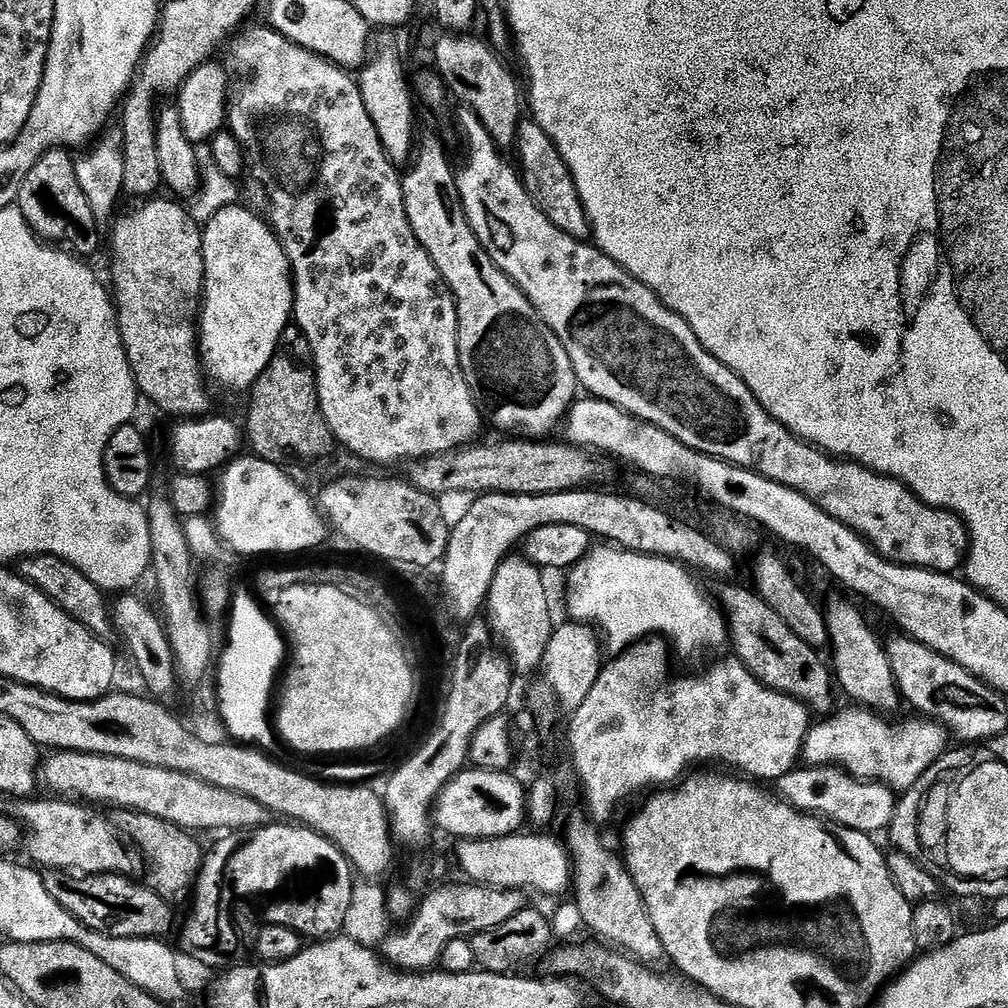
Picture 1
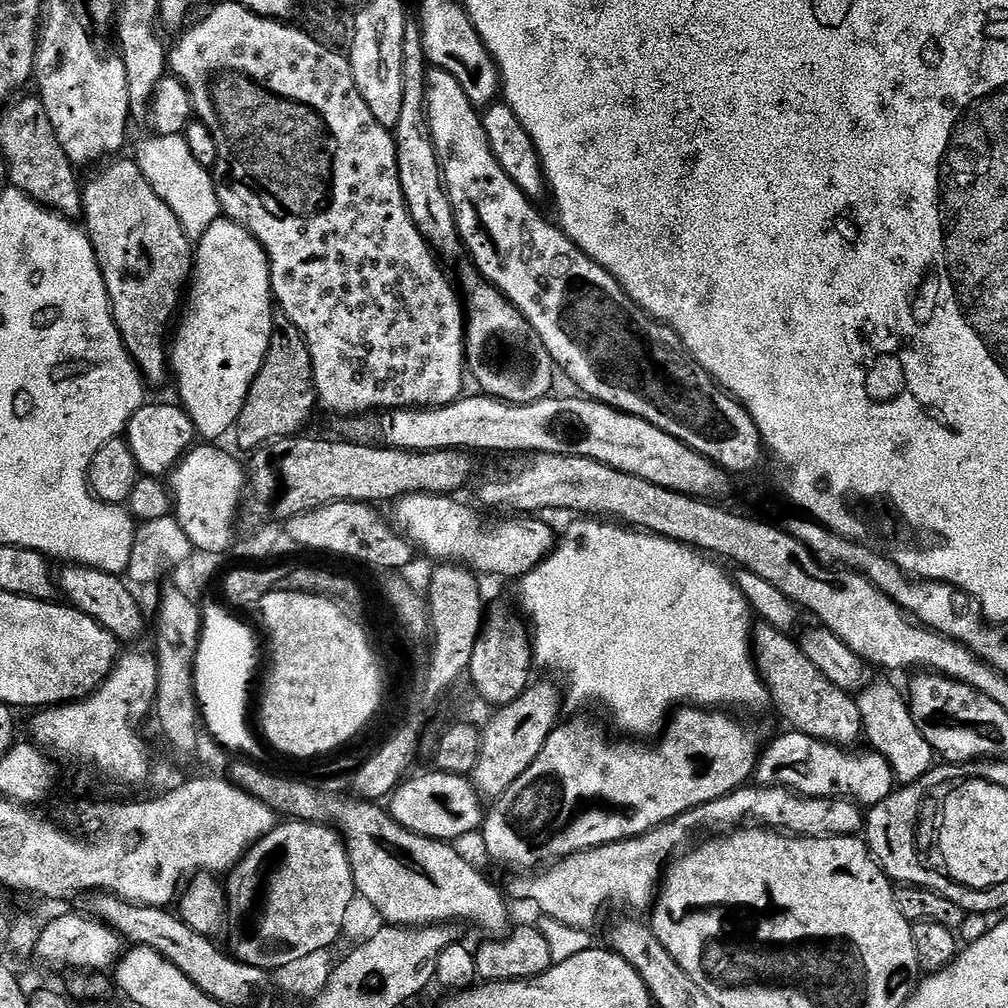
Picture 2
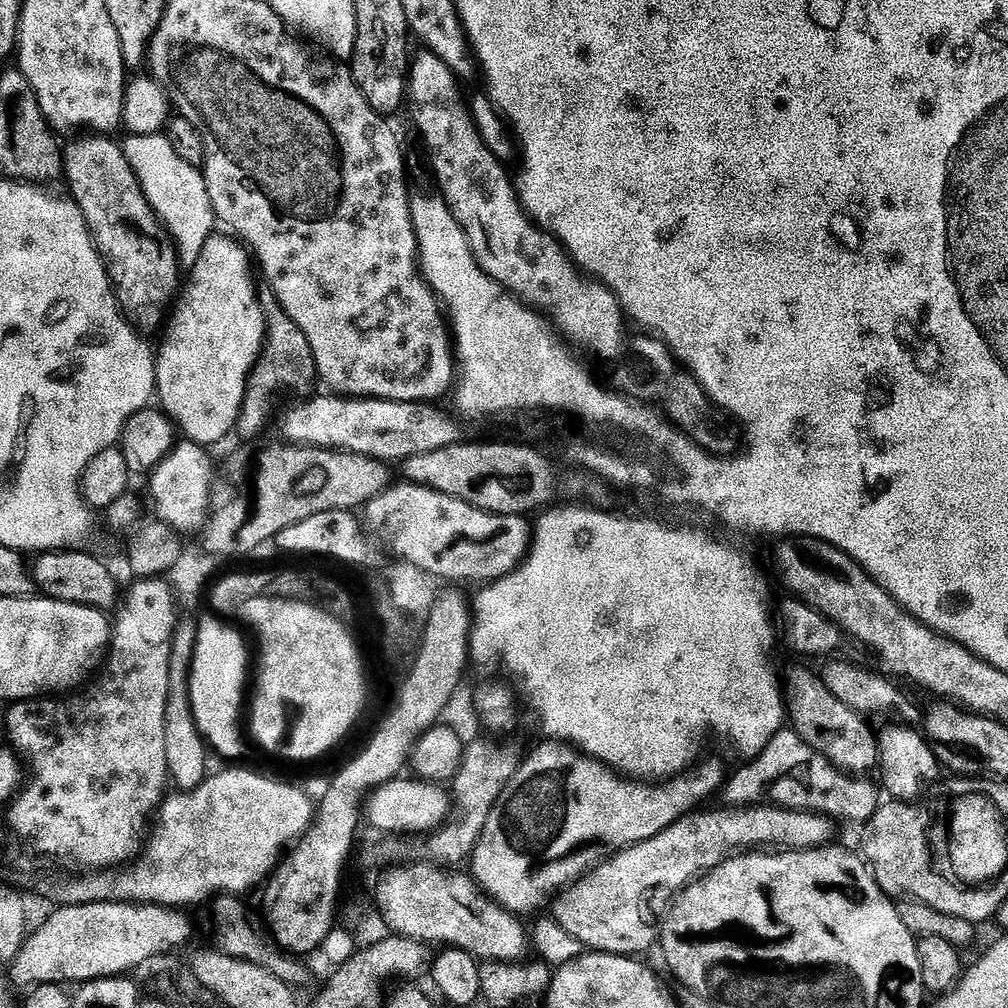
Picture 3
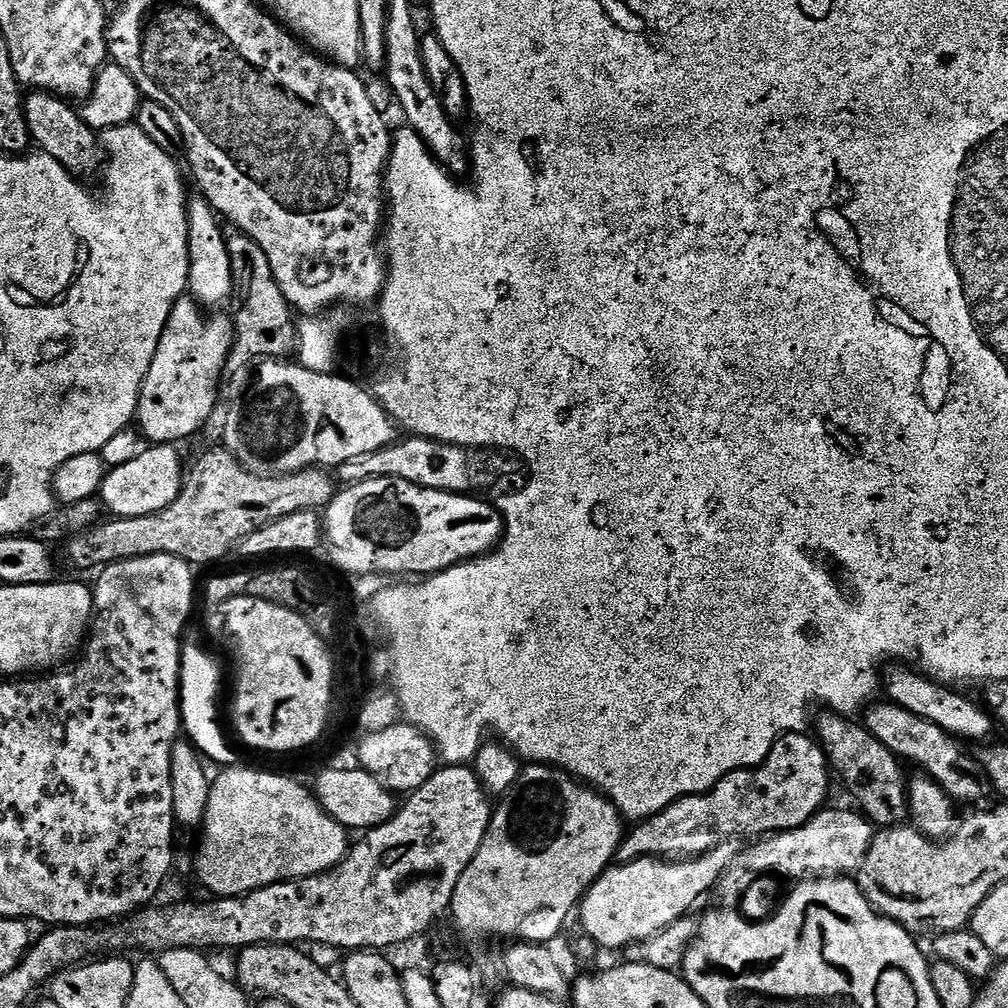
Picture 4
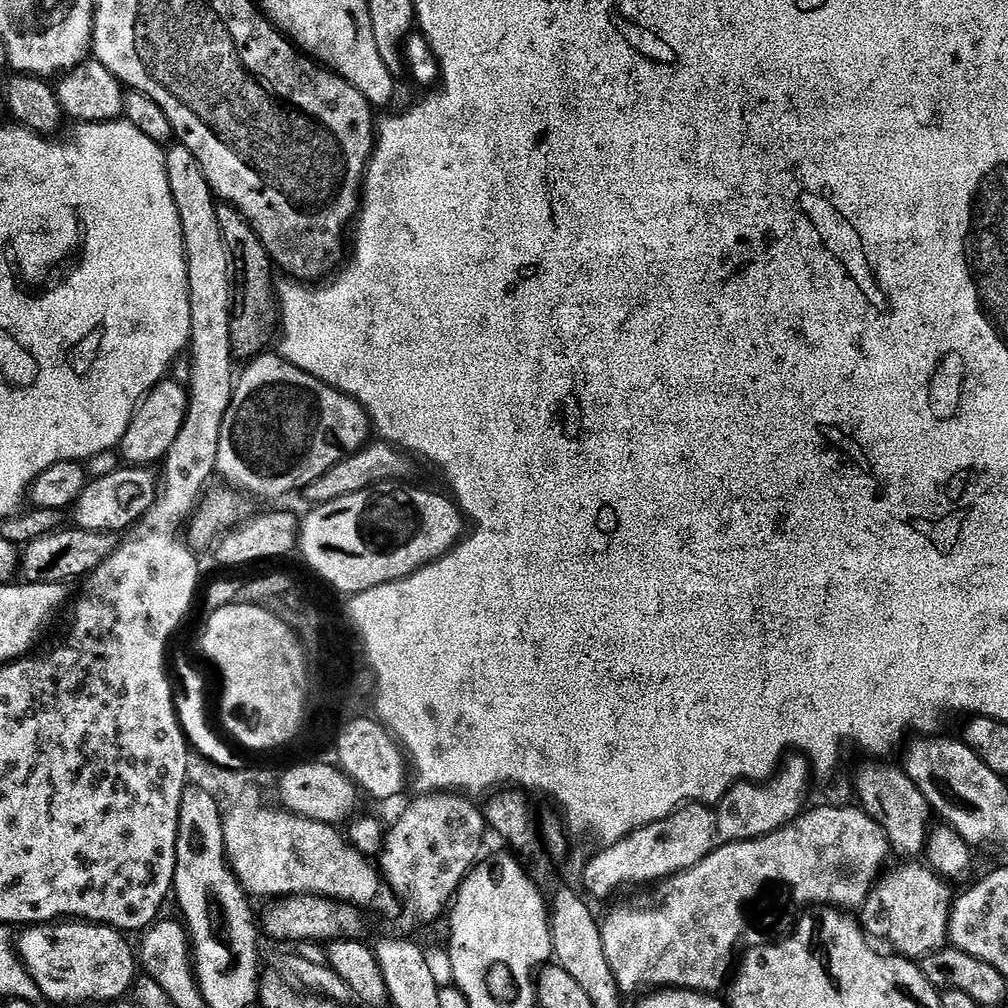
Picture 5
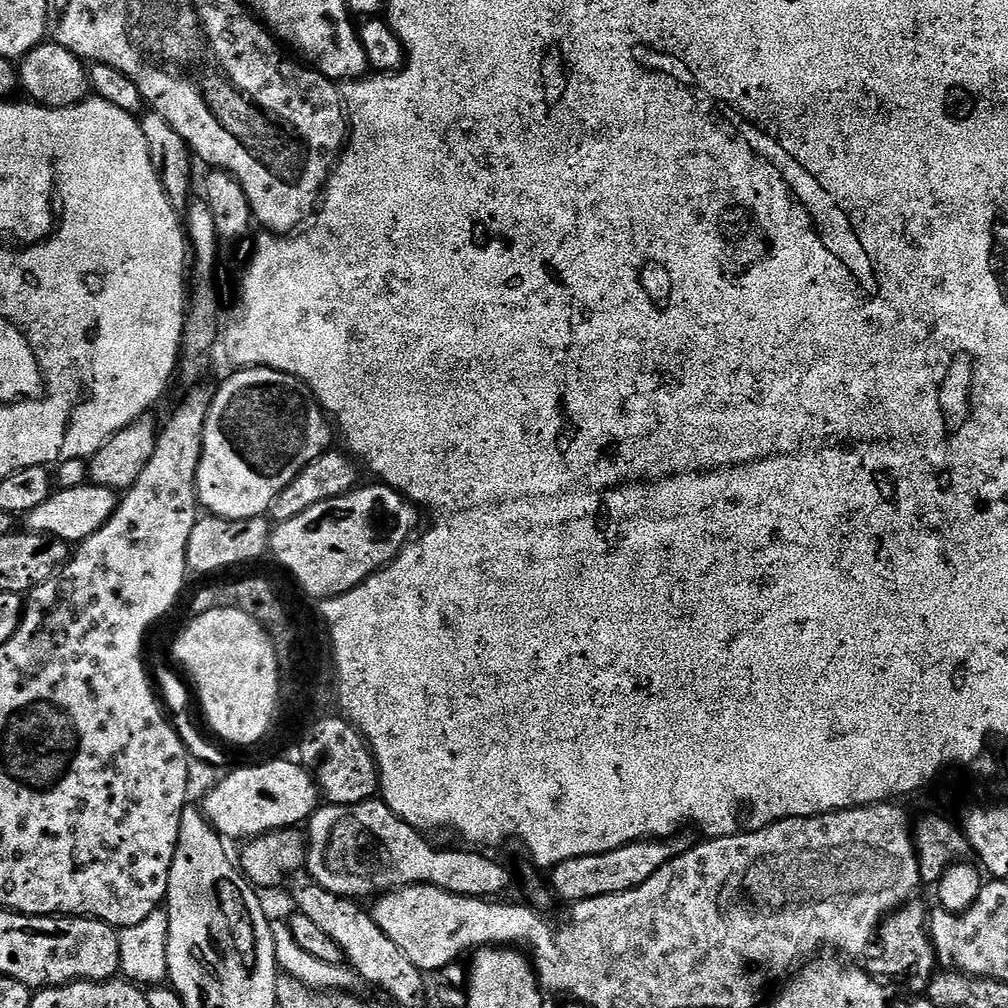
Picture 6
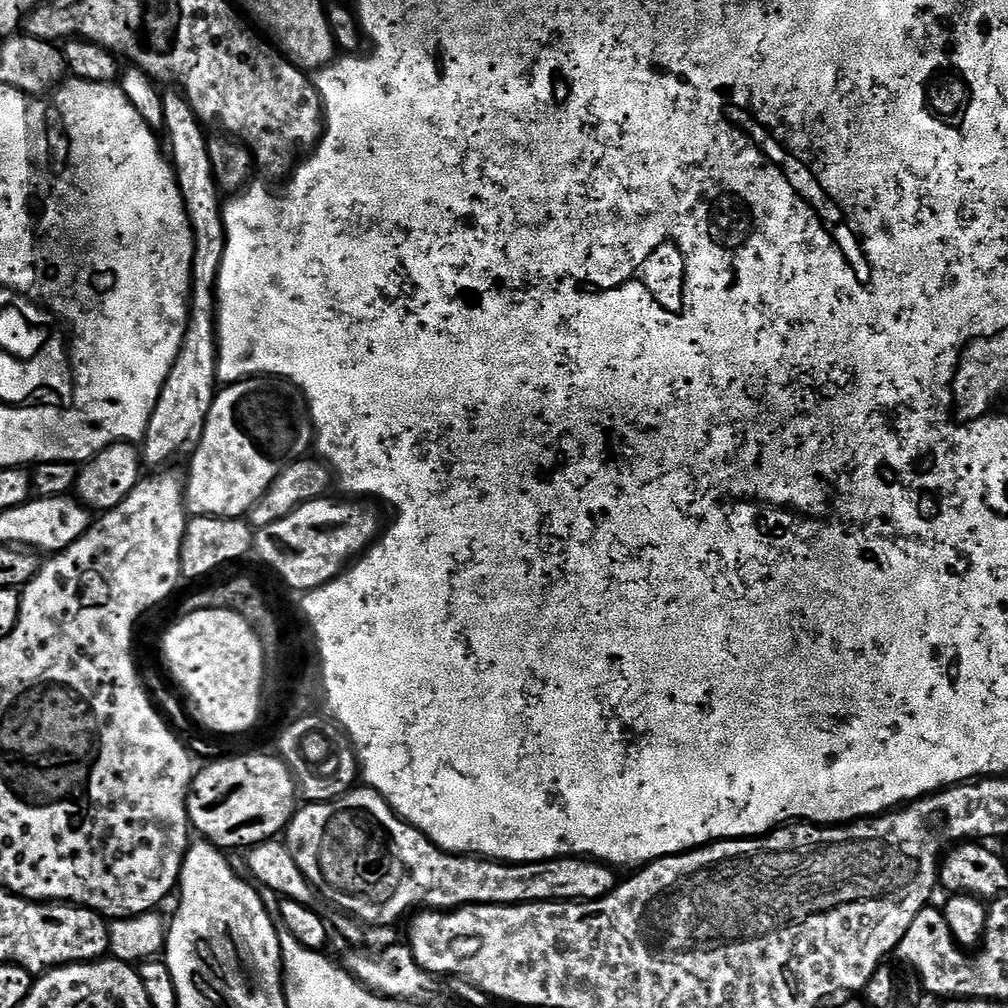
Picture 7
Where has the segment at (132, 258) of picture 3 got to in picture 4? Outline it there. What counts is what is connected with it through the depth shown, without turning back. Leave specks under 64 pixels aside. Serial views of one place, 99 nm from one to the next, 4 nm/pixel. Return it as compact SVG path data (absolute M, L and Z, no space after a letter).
M43 90L29 91L24 104L24 116L28 119L28 130L32 133L33 141L38 145L41 144L43 155L54 158L68 172L77 178L85 178L100 164L100 152L96 149L97 129L89 126L79 111L76 112L71 108L73 105L65 99Z

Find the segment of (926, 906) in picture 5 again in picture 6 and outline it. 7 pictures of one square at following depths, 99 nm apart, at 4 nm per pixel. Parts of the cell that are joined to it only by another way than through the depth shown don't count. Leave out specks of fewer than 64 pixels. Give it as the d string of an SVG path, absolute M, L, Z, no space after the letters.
M909 902L903 908L896 909L890 916L885 916L872 943L868 945L866 953L866 971L873 978L885 978L889 976L892 980L901 980L912 994L924 994L928 991L928 983L938 971L936 959L936 947L932 944L932 934L928 931L927 923L930 919L929 909L924 909L917 902Z

